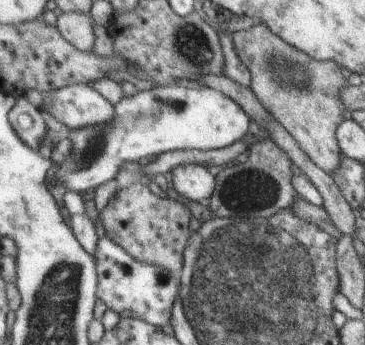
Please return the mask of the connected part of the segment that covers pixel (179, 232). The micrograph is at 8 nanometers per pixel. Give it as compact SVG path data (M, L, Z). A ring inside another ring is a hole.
M132 183L118 189L102 210L106 234L137 261L159 266L178 275L183 263L184 245L189 237L189 210L184 203L157 197L146 185Z

